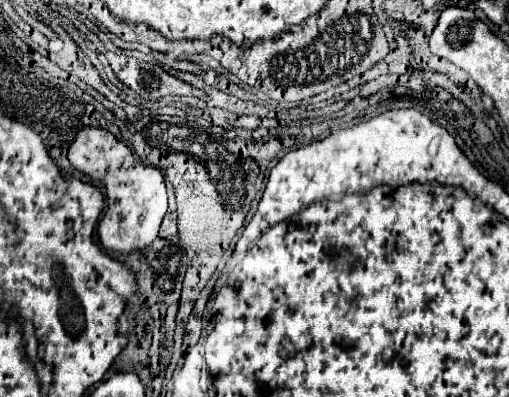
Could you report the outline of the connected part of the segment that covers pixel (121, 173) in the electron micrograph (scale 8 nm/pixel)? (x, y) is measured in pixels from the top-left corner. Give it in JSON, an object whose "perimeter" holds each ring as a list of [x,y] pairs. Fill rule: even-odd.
{"perimeter":[[[83,127],[69,145],[69,161],[75,169],[91,179],[105,181],[107,211],[99,221],[99,239],[107,251],[131,253],[145,249],[159,233],[167,213],[167,191],[163,175],[157,167],[143,165],[133,157],[133,151],[115,139],[113,133],[101,127]]]}

